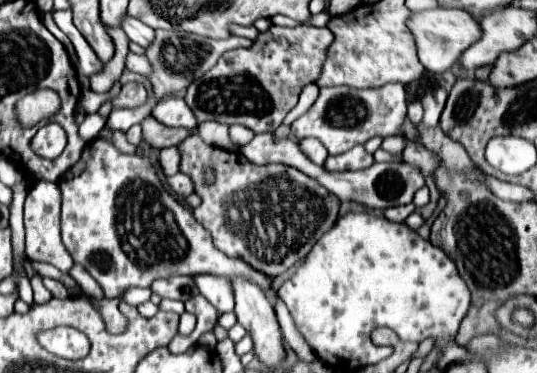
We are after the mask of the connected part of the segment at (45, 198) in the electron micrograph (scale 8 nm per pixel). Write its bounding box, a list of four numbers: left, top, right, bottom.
[24,181,74,272]

